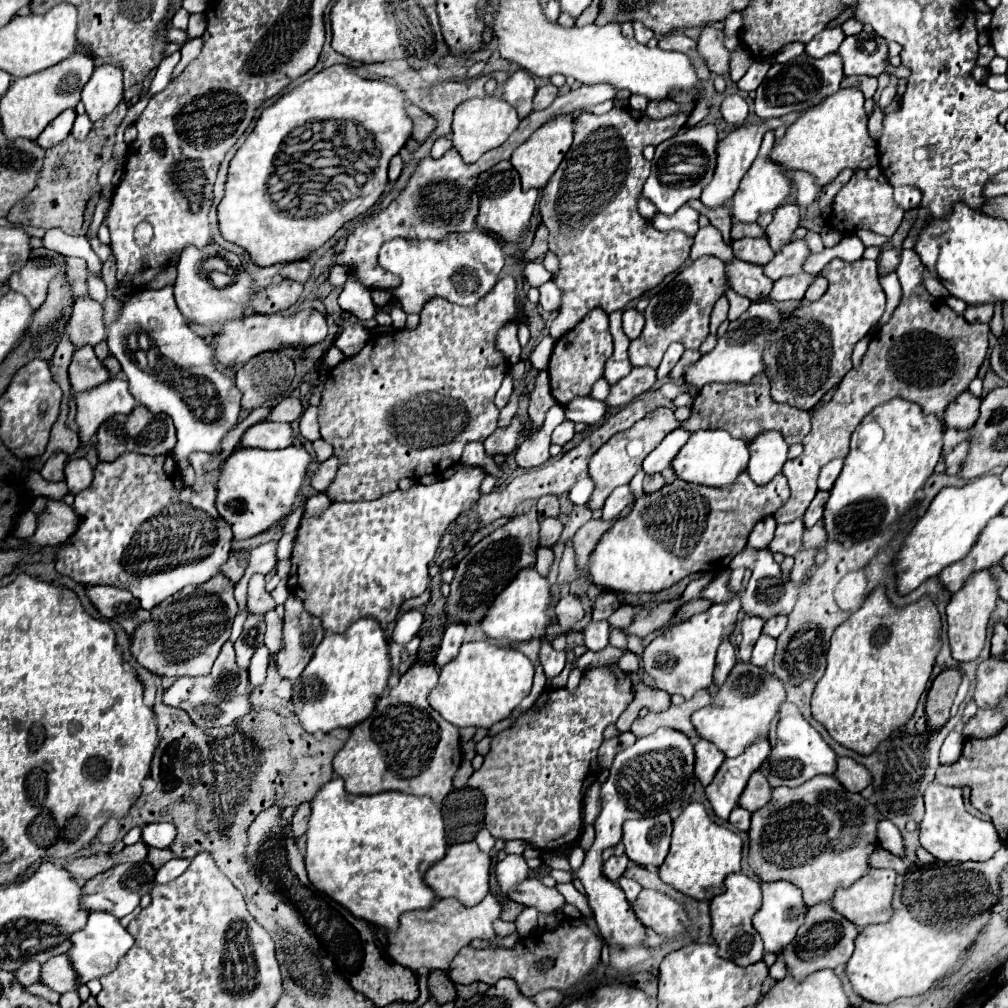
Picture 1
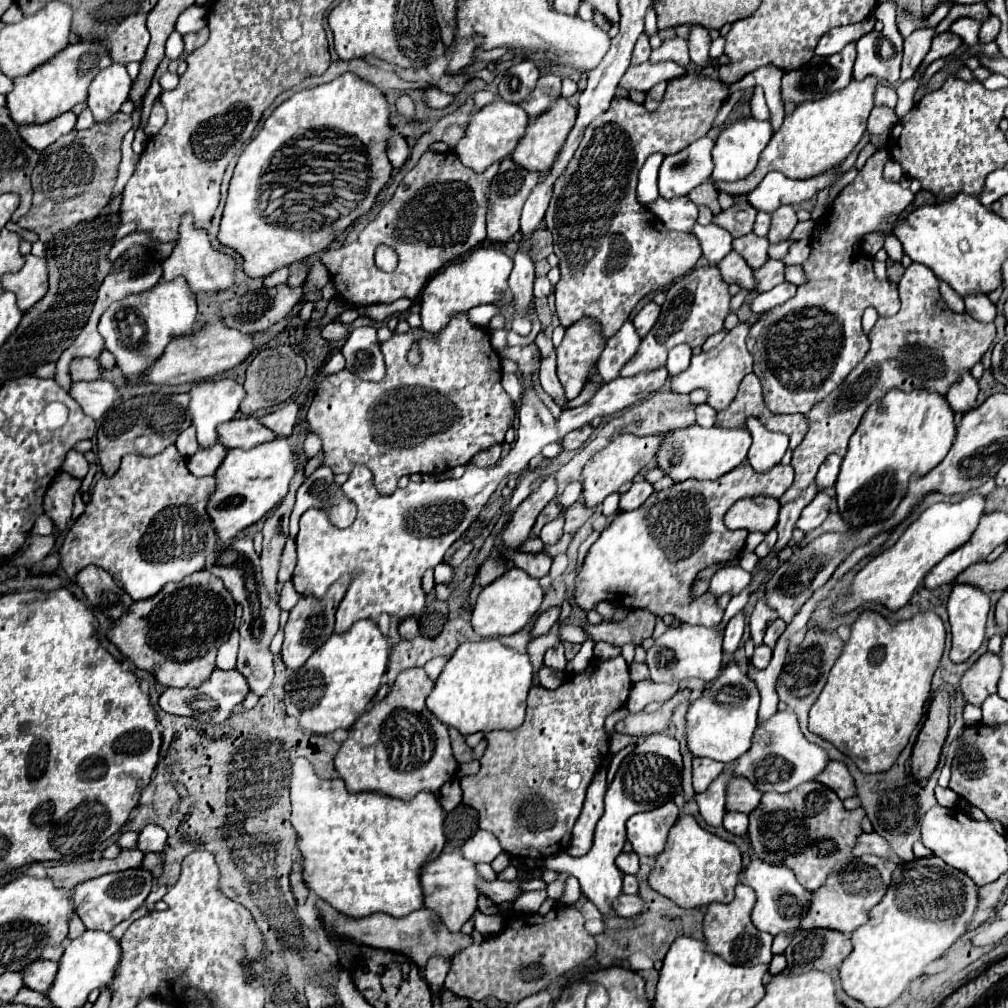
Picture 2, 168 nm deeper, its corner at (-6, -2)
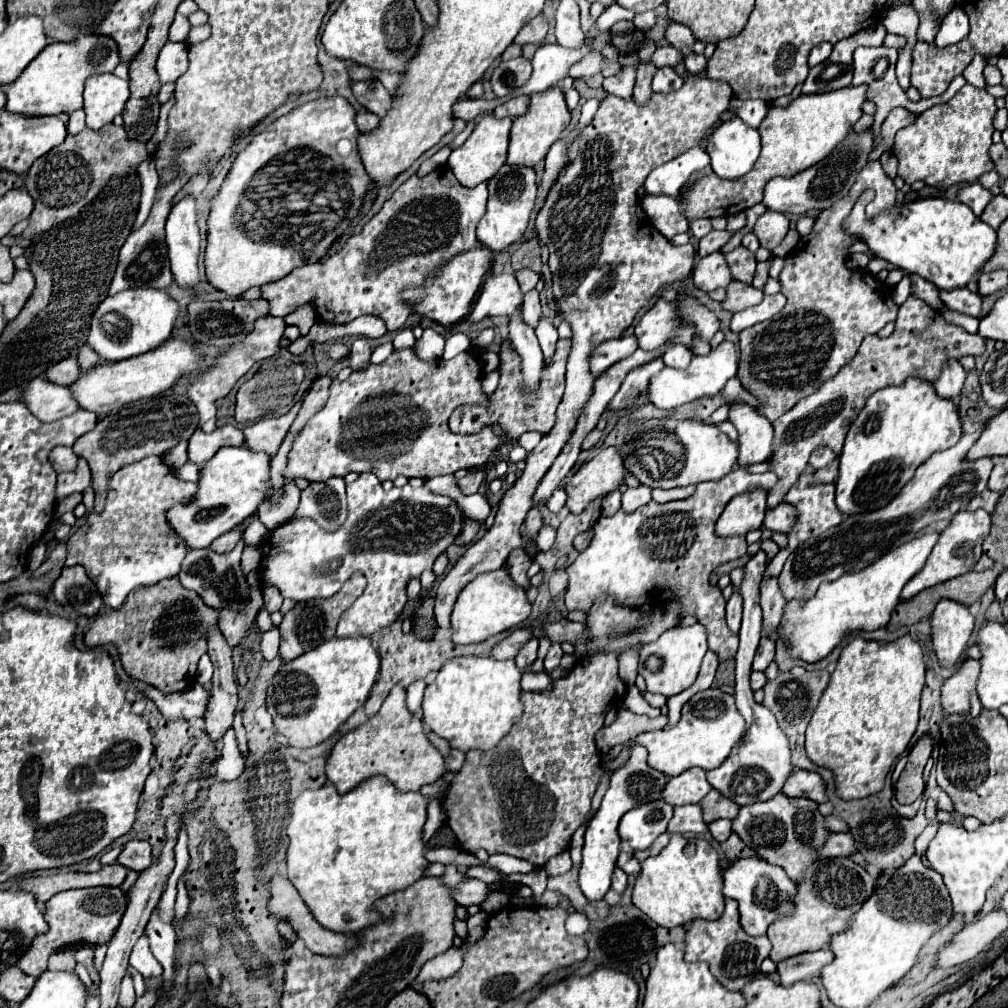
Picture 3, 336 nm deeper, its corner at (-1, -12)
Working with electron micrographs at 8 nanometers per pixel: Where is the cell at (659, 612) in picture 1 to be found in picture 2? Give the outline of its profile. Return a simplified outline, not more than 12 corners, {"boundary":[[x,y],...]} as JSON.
{"boundary":[[630,610],[620,622],[582,626],[594,642],[642,644],[654,614]]}

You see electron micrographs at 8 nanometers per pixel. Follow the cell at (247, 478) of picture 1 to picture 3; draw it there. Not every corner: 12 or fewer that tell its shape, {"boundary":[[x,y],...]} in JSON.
{"boundary":[[221,448],[197,496],[169,510],[189,548],[209,548],[271,492],[267,452]]}

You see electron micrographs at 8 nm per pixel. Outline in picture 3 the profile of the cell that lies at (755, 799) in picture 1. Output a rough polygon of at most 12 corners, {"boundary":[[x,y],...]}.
{"boundary":[[711,790],[701,800],[707,824],[735,820],[739,806]]}

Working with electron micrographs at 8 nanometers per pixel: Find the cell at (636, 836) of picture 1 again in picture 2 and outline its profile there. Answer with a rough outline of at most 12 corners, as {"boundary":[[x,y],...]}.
{"boundary":[[672,800],[630,816],[626,830],[636,854],[658,856],[678,806]]}

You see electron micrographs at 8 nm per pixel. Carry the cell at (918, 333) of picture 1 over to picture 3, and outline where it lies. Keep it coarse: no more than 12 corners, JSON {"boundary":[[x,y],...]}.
{"boundary":[[911,294],[891,336],[773,422],[773,508],[815,448],[841,452],[873,392],[935,384],[985,338]]}

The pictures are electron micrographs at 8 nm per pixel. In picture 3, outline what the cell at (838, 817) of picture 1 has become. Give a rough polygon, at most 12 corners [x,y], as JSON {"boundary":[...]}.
{"boundary":[[817,802],[741,806],[733,832],[795,884],[831,836]]}

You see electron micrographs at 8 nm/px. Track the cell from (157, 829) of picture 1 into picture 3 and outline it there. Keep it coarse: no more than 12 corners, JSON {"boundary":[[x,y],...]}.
{"boundary":[[131,840],[119,854],[119,864],[129,870],[151,866],[151,846]]}

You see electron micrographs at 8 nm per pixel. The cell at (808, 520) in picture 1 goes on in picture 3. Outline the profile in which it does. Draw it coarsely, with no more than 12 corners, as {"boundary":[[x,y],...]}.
{"boundary":[[793,504],[767,510],[765,528],[791,532],[797,522]]}

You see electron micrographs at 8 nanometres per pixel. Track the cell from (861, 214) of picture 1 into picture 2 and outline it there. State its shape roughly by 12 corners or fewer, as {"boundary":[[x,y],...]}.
{"boundary":[[866,160],[816,222],[806,282],[746,344],[774,414],[806,414],[900,310],[864,260],[914,194]]}

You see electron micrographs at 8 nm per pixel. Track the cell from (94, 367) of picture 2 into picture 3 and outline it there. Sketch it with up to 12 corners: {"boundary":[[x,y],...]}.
{"boundary":[[75,356],[49,368],[47,378],[53,384],[71,386],[81,376]]}

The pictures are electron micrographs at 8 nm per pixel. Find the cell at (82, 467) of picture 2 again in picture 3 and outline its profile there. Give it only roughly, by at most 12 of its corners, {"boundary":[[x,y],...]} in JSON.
{"boundary":[[57,446],[49,454],[55,472],[73,472],[79,456]]}

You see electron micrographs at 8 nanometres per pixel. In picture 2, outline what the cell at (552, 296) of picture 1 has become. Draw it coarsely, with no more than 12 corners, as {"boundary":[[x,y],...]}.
{"boundary":[[536,276],[534,296],[544,298],[552,292],[546,276]]}

